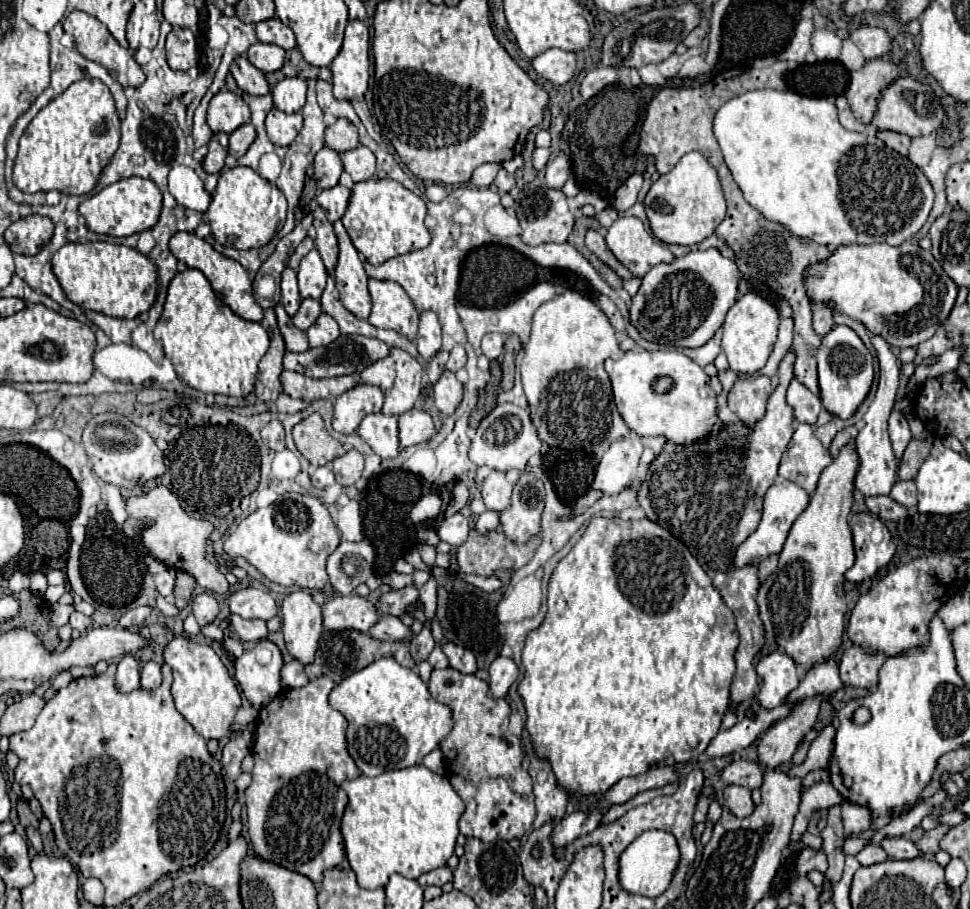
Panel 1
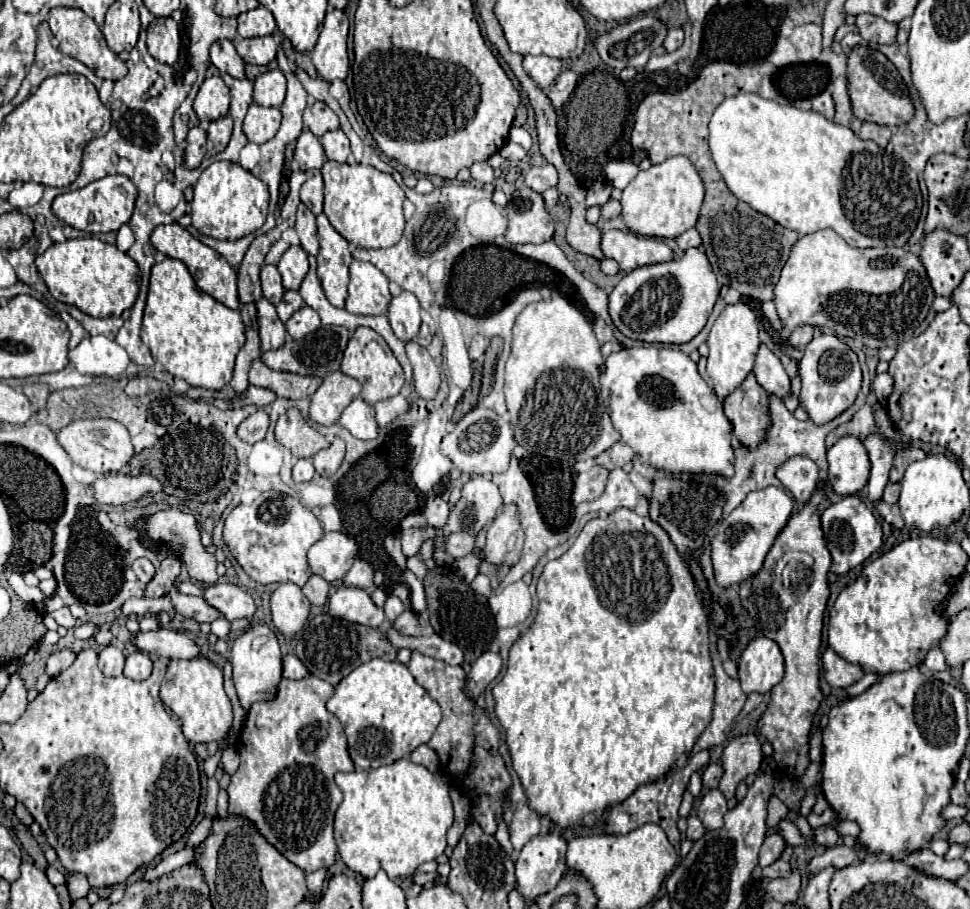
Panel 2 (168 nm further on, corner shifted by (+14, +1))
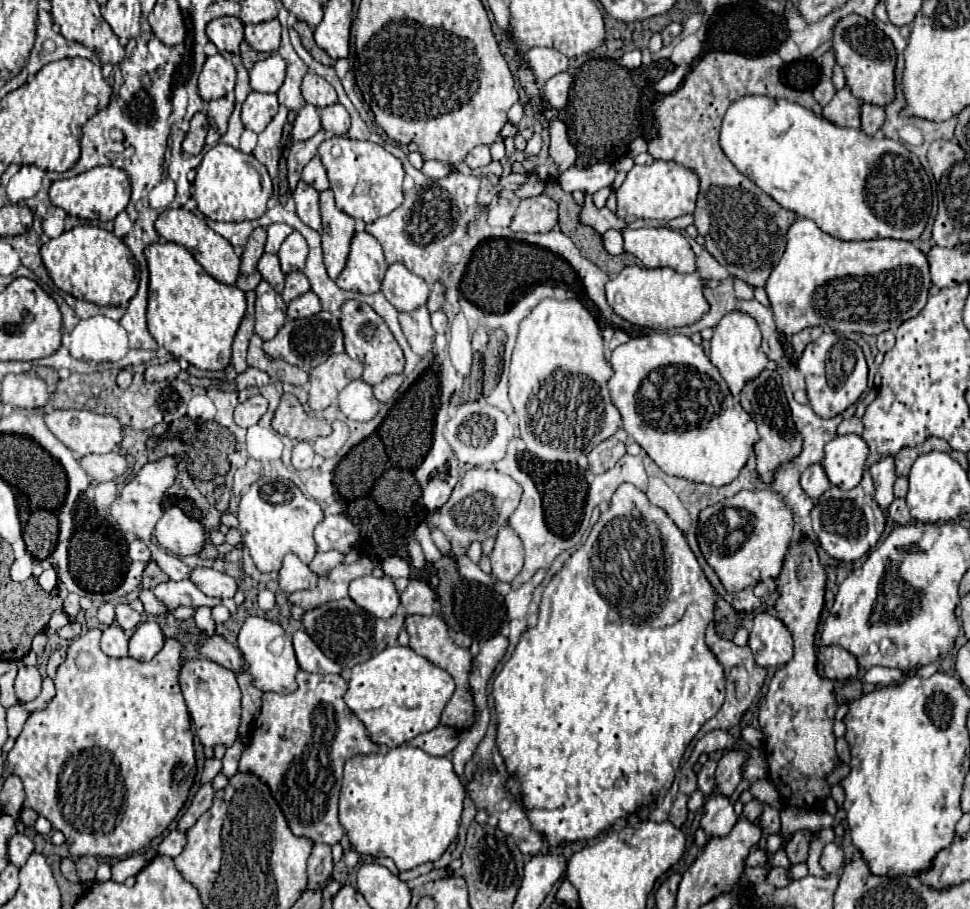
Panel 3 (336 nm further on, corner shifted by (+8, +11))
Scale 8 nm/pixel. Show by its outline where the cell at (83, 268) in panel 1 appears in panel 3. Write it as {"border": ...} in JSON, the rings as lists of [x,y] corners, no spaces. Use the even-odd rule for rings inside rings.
{"border":[[[78,225],[64,231],[60,237],[44,243],[40,255],[54,285],[76,299],[96,305],[126,305],[138,291],[132,251],[120,237],[102,227]]]}

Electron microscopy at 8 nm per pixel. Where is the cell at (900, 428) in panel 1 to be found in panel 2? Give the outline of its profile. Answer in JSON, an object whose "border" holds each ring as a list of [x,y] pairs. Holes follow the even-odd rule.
{"border":[[[876,433],[866,437],[864,447],[868,451],[870,465],[872,465],[870,479],[868,479],[868,485],[866,485],[866,499],[868,501],[878,501],[878,499],[882,499],[884,487],[888,483],[888,473],[890,473],[890,467],[892,467],[892,461],[894,461],[894,451]]]}

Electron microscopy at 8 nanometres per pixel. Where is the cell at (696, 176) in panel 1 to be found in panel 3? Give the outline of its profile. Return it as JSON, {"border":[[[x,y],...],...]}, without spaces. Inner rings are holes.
{"border":[[[654,161],[652,165],[634,165],[626,181],[616,191],[618,205],[624,207],[630,215],[646,221],[672,221],[676,217],[694,213],[696,199],[700,191],[700,179],[698,175],[676,163],[676,161]]]}

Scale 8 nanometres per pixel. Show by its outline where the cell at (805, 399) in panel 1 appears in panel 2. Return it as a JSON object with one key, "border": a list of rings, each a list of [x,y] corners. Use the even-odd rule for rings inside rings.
{"border":[[[760,343],[758,355],[756,355],[756,365],[754,365],[754,375],[758,383],[772,395],[778,395],[780,399],[790,393],[790,379],[780,363],[780,359],[764,345]]]}

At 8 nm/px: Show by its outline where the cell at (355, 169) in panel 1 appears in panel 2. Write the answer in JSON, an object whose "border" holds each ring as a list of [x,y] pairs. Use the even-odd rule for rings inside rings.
{"border":[[[342,129],[324,133],[322,145],[324,145],[324,151],[326,151],[326,157],[328,157],[328,159],[334,159],[334,161],[338,161],[338,163],[346,163],[346,161],[348,161],[350,145],[348,145],[348,137],[344,135]]]}

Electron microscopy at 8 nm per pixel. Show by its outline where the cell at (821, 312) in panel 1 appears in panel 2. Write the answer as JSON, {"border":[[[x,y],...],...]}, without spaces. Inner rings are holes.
{"border":[[[802,325],[802,327],[798,327],[798,329],[792,331],[792,335],[788,337],[788,343],[790,343],[792,347],[796,347],[796,349],[804,349],[804,347],[810,343],[810,339],[813,339],[813,335],[814,327]]]}

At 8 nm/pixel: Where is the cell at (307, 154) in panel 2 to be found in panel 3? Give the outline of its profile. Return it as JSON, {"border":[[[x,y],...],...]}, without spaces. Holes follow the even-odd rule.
{"border":[[[304,105],[294,121],[294,129],[292,129],[292,139],[294,141],[306,141],[310,137],[314,137],[318,131],[322,129],[320,125],[320,113],[314,105]]]}

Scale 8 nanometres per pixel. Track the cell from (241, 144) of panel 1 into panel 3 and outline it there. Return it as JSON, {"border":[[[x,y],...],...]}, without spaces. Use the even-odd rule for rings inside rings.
{"border":[[[222,97],[222,99],[216,99],[216,101],[210,101],[206,105],[206,113],[208,113],[208,121],[210,125],[220,133],[224,135],[226,129],[228,129],[228,119],[234,111],[234,99],[232,97]]]}

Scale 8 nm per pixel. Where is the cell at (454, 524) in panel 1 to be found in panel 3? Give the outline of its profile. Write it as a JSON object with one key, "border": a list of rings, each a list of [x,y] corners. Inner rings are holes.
{"border":[[[432,479],[426,487],[424,487],[424,491],[422,491],[422,503],[430,509],[430,511],[434,511],[434,509],[438,509],[438,507],[442,507],[448,499],[450,499],[450,485],[446,483],[446,481],[442,481],[442,479]]]}

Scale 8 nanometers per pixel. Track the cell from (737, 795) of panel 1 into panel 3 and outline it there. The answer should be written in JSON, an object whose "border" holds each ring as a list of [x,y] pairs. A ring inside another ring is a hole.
{"border":[[[722,793],[710,795],[710,799],[704,805],[704,813],[700,819],[700,827],[706,831],[706,835],[718,835],[724,837],[734,827],[738,815],[734,813],[734,807],[730,799]]]}

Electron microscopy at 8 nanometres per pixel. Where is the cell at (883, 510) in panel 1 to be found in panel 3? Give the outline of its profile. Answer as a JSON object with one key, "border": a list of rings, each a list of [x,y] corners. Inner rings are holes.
{"border":[[[894,499],[888,507],[888,515],[898,523],[898,525],[908,525],[912,521],[910,517],[910,511],[906,507],[906,501],[904,499]]]}

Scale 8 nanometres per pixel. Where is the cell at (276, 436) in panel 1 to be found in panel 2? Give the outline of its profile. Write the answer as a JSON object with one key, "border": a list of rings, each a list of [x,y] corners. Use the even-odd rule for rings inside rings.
{"border":[[[258,409],[256,413],[248,415],[240,425],[238,425],[238,437],[246,443],[256,443],[260,439],[264,439],[268,431],[268,415],[264,413],[264,409]]]}

